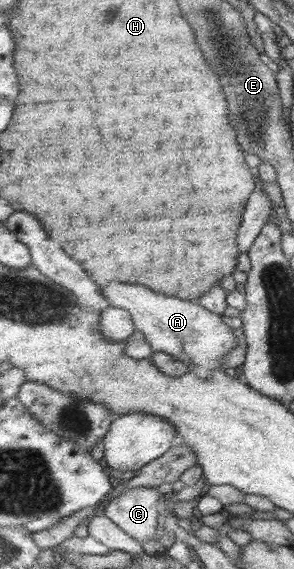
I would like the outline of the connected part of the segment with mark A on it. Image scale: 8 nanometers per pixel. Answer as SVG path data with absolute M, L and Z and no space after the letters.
M112 282L104 288L102 295L113 308L126 309L132 315L135 327L144 332L155 352L165 352L188 366L189 372L196 372L204 380L212 372L220 370L222 360L238 346L234 328L230 328L222 315L200 306L196 301L158 294L140 284Z

